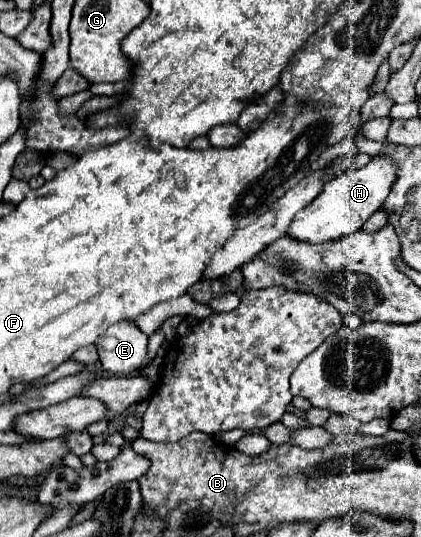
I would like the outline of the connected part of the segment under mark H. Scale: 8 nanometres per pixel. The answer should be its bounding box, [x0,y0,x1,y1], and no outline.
[287,155,397,243]

